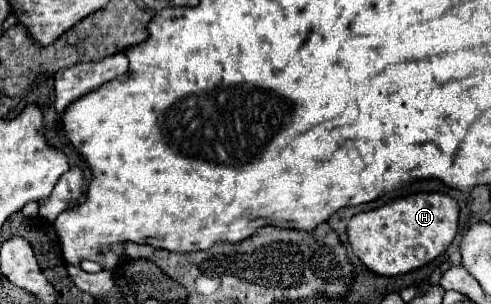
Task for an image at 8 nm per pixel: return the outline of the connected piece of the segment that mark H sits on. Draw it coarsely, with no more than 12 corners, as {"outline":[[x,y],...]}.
{"outline":[[413,194],[347,224],[379,276],[437,259],[457,234],[447,194]]}

